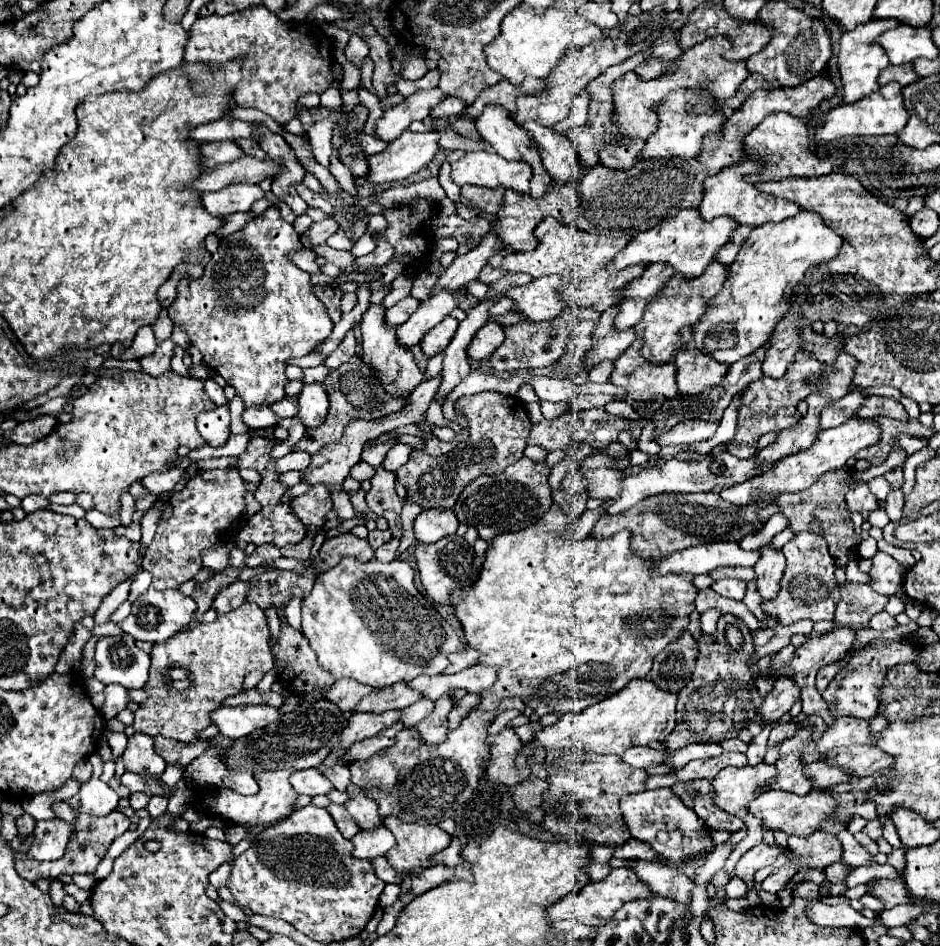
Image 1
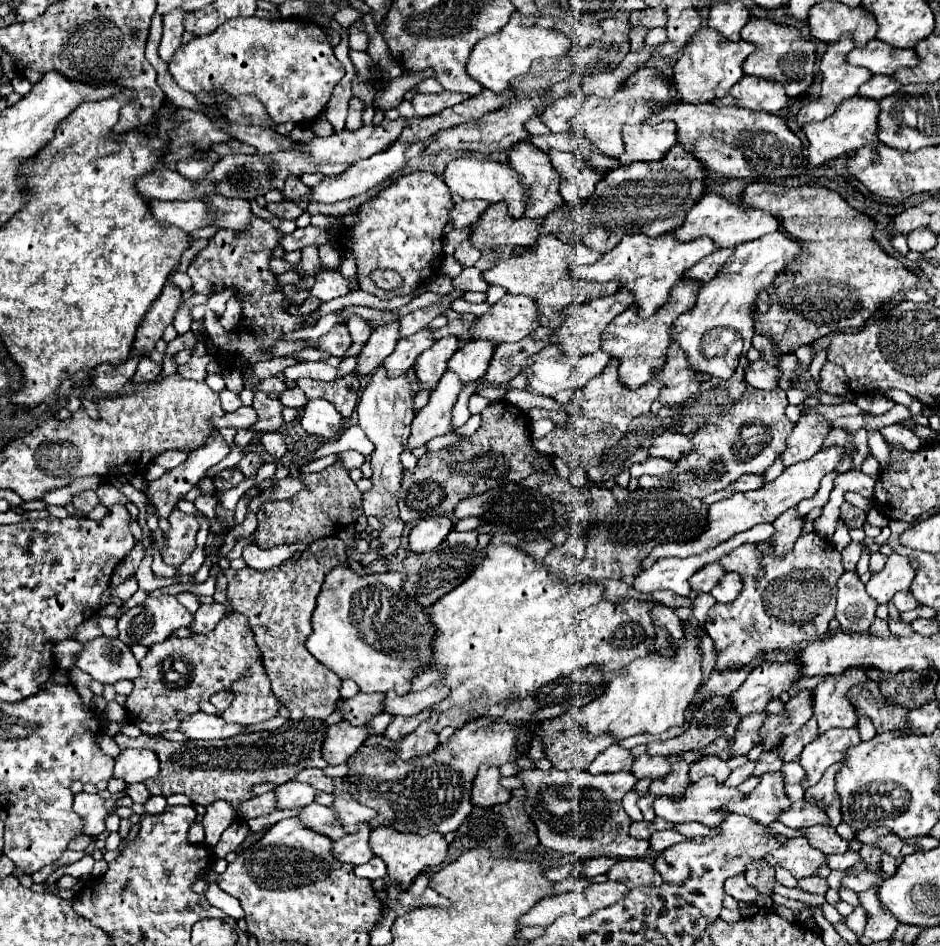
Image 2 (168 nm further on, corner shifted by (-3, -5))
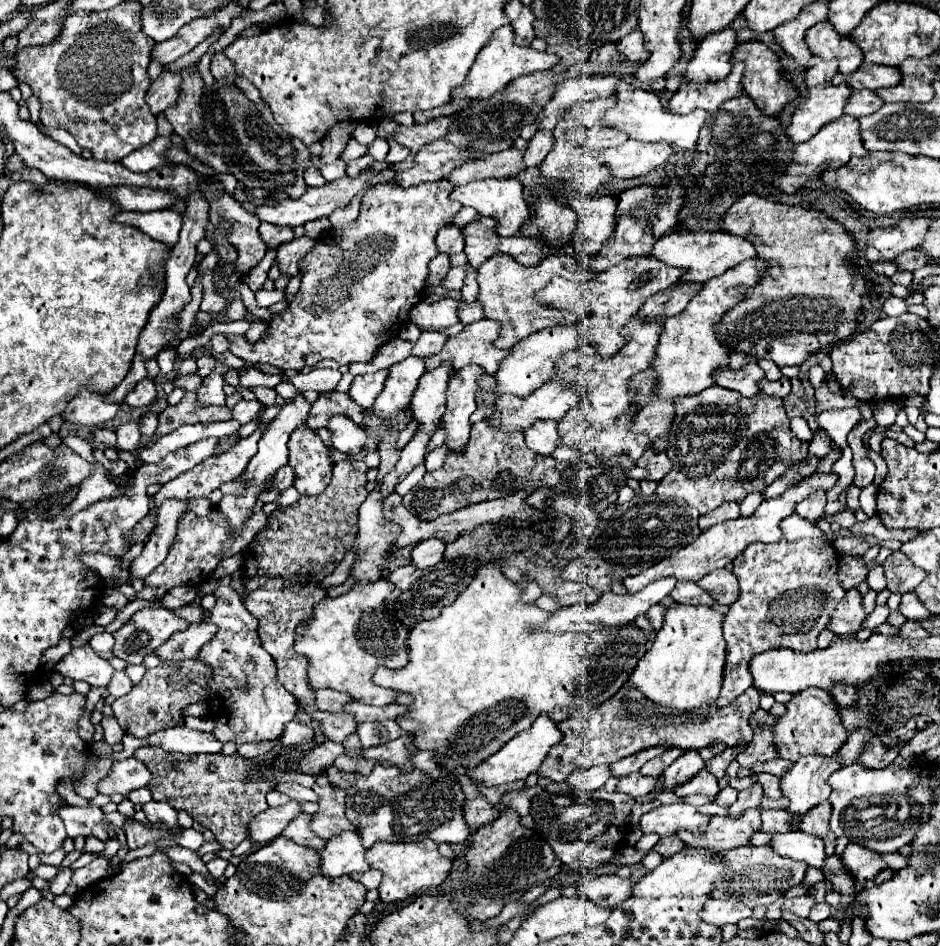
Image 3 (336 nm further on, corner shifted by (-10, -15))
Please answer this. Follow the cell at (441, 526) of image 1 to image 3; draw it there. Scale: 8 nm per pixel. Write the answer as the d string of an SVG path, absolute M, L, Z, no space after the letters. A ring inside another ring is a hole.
M429 538L429 540L419 542L413 548L411 558L415 566L429 568L429 566L435 566L439 560L443 560L443 552L445 552L445 542L439 538Z

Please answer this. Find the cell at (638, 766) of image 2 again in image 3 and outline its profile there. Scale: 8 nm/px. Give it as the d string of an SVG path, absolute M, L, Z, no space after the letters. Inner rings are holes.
M633 772L633 774L619 780L617 792L625 792L633 798L639 798L639 796L645 796L645 794L653 792L653 788L657 784L659 784L657 776L643 776L641 772Z

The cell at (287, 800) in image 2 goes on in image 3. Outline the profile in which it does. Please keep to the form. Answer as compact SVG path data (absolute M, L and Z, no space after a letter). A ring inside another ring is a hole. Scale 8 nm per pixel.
M291 800L285 806L277 806L277 808L267 808L265 812L261 812L257 816L257 820L253 820L253 824L249 826L249 836L255 844L269 844L271 840L275 840L277 836L281 836L281 832L289 826L289 822L301 814L301 802Z

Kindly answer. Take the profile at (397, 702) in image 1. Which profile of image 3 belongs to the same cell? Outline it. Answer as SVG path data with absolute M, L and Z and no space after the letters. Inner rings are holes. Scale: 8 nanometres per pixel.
M319 712L317 718L323 724L323 732L337 742L343 742L347 736L355 734L357 730L357 720L351 712L337 712L337 714L329 714L329 712Z

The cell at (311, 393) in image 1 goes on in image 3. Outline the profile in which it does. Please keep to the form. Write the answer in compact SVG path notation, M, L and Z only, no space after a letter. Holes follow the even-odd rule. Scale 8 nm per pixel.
M333 416L327 424L327 430L331 432L331 444L335 450L347 456L355 456L363 450L367 434L365 430L349 420L347 416Z

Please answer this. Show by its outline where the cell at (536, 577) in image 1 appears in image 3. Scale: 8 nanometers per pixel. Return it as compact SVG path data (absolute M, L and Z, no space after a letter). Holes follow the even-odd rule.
M491 560L489 564L481 566L477 570L477 576L475 580L469 584L469 588L465 592L461 592L457 596L457 600L449 606L445 606L441 610L441 614L433 620L423 620L419 622L411 634L409 634L409 664L397 672L387 672L387 668L377 668L375 676L373 676L373 682L377 682L379 686L385 686L385 688L393 688L397 692L411 692L415 696L415 702L409 706L409 714L405 716L399 716L397 722L401 718L409 718L415 728L413 728L413 734L415 734L415 744L421 748L421 750L435 750L437 752L437 762L441 762L441 766L445 766L447 770L451 772L463 772L461 768L465 766L473 766L473 764L479 764L481 760L489 758L489 754L497 752L497 748L501 748L507 740L511 740L517 732L529 728L535 720L535 716L539 714L547 714L553 722L561 722L561 720L567 720L575 714L577 708L595 708L599 704L603 704L605 700L613 698L615 692L625 684L625 676L629 676L629 672L633 672L633 668L637 666L637 662L641 660L641 656L645 654L645 634L643 630L639 630L637 626L619 626L619 628L601 628L597 632L591 632L589 636L583 636L581 632L547 632L543 628L545 620L549 620L551 615L560 609L556 599L547 599L547 595L543 594L535 602L531 604L525 604L521 602L521 594L523 594L523 586L509 580L503 570L501 570L501 562L499 560Z

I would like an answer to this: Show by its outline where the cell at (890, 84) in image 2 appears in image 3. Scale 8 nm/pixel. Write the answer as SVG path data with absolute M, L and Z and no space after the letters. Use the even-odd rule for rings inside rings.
M859 90L853 94L853 100L849 100L849 104L845 106L845 114L851 114L855 118L861 116L869 116L873 112L877 112L885 102L879 98L877 92L873 90Z

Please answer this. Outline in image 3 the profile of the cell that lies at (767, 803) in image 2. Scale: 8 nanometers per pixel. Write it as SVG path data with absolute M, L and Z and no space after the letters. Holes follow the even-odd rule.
M761 808L745 810L739 818L713 816L707 824L705 834L693 836L689 832L677 832L677 836L689 848L711 848L711 850L731 850L749 844L753 834L761 828Z

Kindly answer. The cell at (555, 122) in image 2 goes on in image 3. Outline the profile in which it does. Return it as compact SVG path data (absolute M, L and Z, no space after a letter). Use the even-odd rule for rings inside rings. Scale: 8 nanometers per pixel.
M539 130L539 132L531 138L531 142L529 142L527 150L525 150L525 164L527 164L527 168L539 166L539 164L543 162L543 158L553 150L553 144L555 144L553 132L549 132L549 130Z

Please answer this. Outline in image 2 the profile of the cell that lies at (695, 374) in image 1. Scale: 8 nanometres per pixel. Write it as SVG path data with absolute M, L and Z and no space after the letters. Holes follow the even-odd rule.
M672 342L666 350L664 366L654 370L654 378L664 384L662 394L658 396L658 402L668 408L684 404L700 388L694 376L696 372L690 370L682 348L678 346L678 342Z

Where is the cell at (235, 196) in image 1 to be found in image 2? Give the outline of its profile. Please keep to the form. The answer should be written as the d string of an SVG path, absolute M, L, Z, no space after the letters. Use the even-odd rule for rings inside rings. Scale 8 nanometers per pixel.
M150 200L150 212L160 224L178 226L180 230L186 230L186 232L208 226L212 222L212 218L206 216L208 206L202 200L188 200L188 202Z

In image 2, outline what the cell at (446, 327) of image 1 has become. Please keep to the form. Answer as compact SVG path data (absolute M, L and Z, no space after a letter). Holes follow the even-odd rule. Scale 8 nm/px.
M446 336L436 340L428 350L420 354L420 358L414 364L416 370L416 380L420 384L420 390L434 390L436 382L442 378L446 372L446 364L450 356L460 348L460 342L456 336Z

